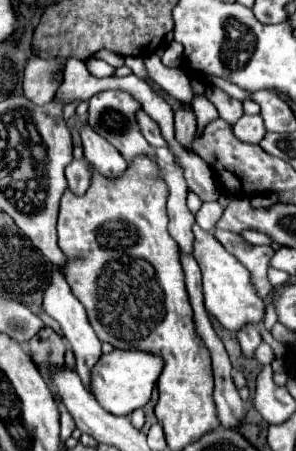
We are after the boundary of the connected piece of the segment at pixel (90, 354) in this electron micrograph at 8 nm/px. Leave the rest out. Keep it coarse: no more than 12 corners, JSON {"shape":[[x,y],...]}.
{"shape":[[55,268],[43,310],[61,324],[77,374],[91,392],[101,356],[83,304]]}

